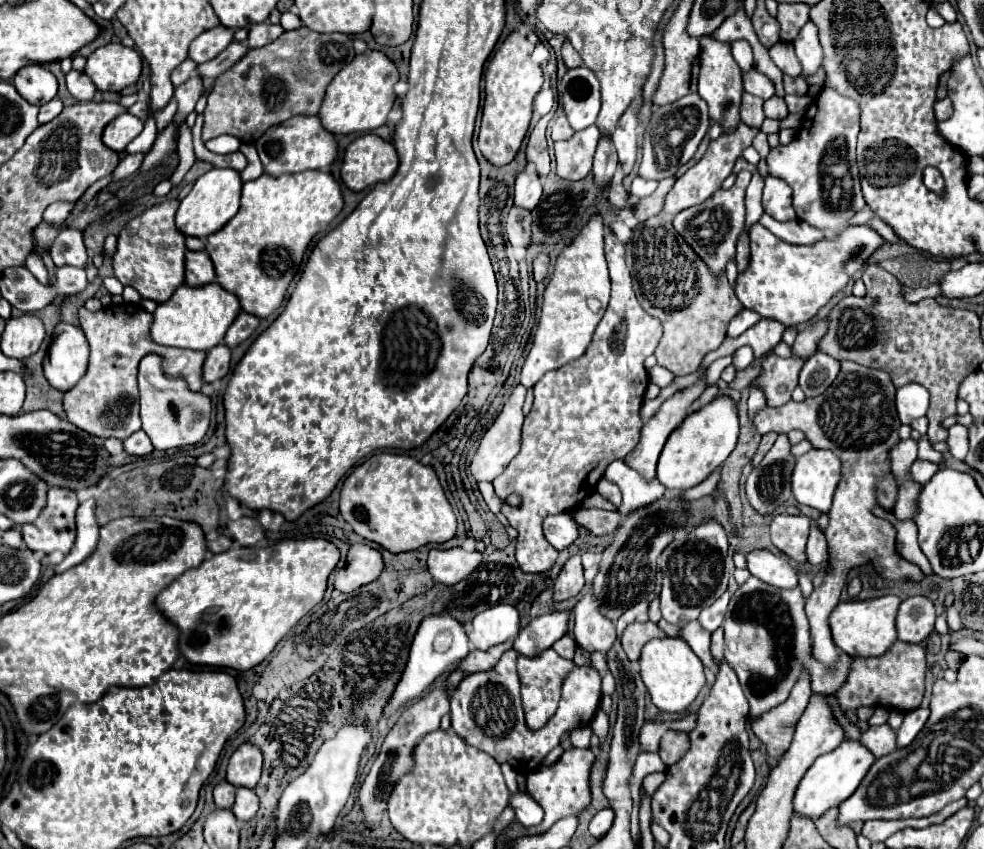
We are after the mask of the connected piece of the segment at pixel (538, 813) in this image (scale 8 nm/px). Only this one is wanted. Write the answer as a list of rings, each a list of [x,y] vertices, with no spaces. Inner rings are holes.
[[[527,793],[511,795],[511,807],[515,809],[515,817],[523,827],[537,827],[543,821],[543,809],[529,797]]]

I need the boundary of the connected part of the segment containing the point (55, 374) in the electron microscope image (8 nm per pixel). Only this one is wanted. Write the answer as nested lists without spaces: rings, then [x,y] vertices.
[[[59,323],[55,327],[51,347],[43,361],[47,381],[55,389],[65,393],[73,389],[77,381],[81,381],[87,365],[89,365],[89,343],[85,341],[85,335],[81,333],[79,327]]]

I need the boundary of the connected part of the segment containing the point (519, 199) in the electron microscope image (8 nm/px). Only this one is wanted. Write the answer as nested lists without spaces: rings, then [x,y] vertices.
[[[533,169],[521,171],[515,179],[515,205],[523,209],[535,209],[541,199],[541,181]]]

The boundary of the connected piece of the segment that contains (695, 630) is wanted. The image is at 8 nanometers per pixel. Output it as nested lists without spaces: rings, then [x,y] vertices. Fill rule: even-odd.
[[[691,621],[689,625],[683,627],[683,639],[697,653],[697,657],[703,661],[705,667],[709,667],[711,671],[717,669],[715,661],[713,661],[713,655],[709,651],[709,645],[711,645],[711,633],[709,631],[705,631],[697,621]]]

